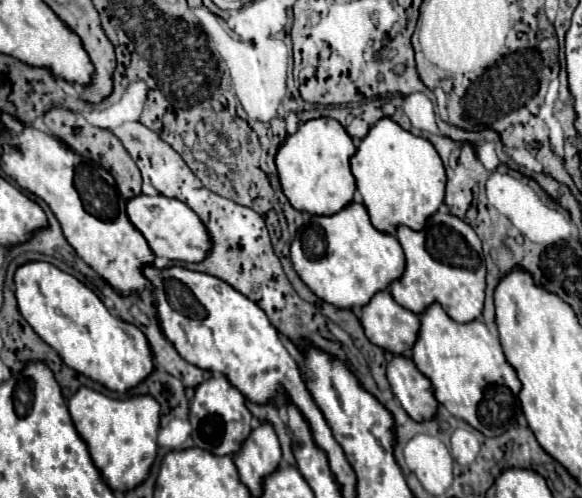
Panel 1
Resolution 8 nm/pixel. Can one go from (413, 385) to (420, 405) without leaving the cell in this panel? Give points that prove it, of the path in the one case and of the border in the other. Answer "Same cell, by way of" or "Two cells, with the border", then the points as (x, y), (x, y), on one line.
Same cell, by way of (418, 395)

